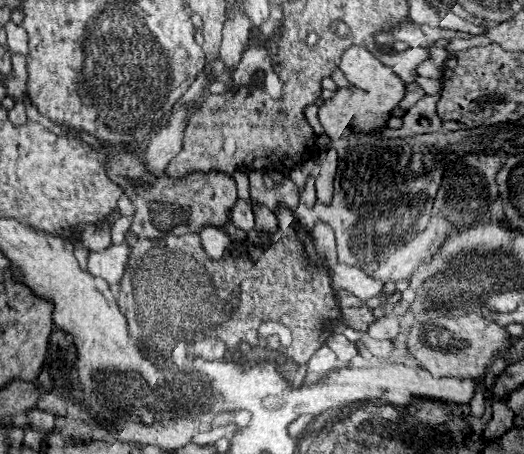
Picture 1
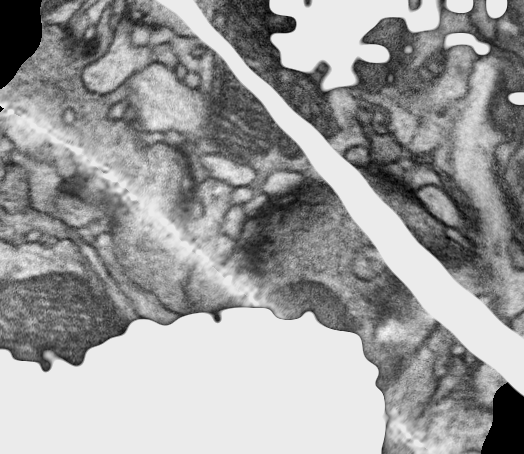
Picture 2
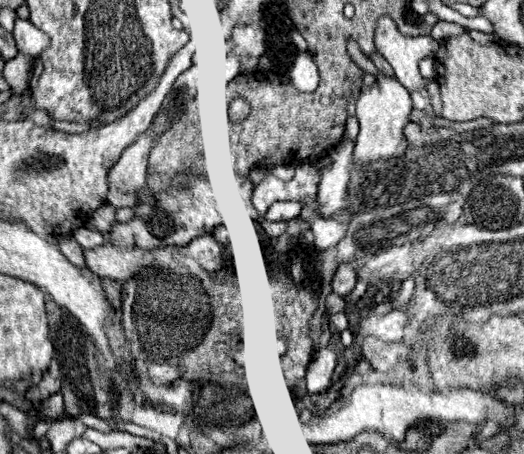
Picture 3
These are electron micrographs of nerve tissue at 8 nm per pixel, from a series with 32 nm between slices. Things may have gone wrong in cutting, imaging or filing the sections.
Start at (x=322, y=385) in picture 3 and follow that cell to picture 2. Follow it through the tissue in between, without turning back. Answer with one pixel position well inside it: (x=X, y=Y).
(x=437, y=201)

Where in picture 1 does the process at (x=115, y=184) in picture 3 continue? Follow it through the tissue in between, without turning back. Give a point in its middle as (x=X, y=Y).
(x=167, y=143)

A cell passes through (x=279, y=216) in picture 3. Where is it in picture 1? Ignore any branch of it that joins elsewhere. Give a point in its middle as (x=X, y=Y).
(x=265, y=220)

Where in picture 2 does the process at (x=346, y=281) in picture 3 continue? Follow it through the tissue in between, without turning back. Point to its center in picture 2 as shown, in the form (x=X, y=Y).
(x=357, y=156)

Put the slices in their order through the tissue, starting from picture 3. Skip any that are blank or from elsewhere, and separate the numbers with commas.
3, 2, 1

